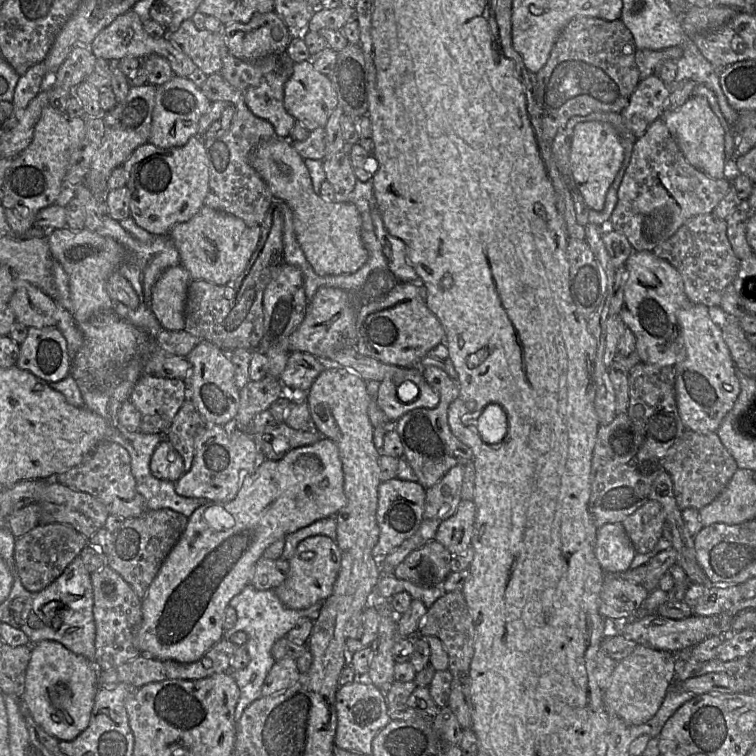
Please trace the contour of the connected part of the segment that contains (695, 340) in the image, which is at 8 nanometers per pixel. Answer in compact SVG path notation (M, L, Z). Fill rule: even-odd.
M688 302L678 310L677 320L686 349L686 358L675 365L678 412L686 429L714 433L741 392L736 367L722 329L711 319L707 306Z

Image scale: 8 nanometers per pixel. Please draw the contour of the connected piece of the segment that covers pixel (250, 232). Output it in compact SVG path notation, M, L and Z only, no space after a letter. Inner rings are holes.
M204 206L189 221L176 224L170 237L183 265L194 280L225 285L247 267L260 240L260 226L250 226L232 214Z

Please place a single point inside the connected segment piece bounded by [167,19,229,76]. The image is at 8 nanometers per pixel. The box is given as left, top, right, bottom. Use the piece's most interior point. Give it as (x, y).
(207, 49)

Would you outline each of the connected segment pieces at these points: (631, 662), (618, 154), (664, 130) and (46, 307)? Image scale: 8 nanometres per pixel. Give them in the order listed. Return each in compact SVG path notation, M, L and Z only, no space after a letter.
M637 645L634 651L622 661L619 661L609 680L608 687L603 691L604 707L608 715L620 718L627 725L635 726L648 722L659 710L665 695L675 683L675 656L671 652L657 650L644 645Z
M585 121L578 123L572 132L568 164L572 180L579 194L591 210L601 211L607 191L624 159L624 148L615 128L605 122Z
M662 118L651 123L645 134L637 138L628 167L617 191L617 202L605 229L612 229L627 238L635 251L652 252L671 238L689 219L712 214L718 203L729 193L727 179L715 180L691 166L682 155Z
M29 282L19 283L8 306L27 327L54 327L58 323L57 302Z

